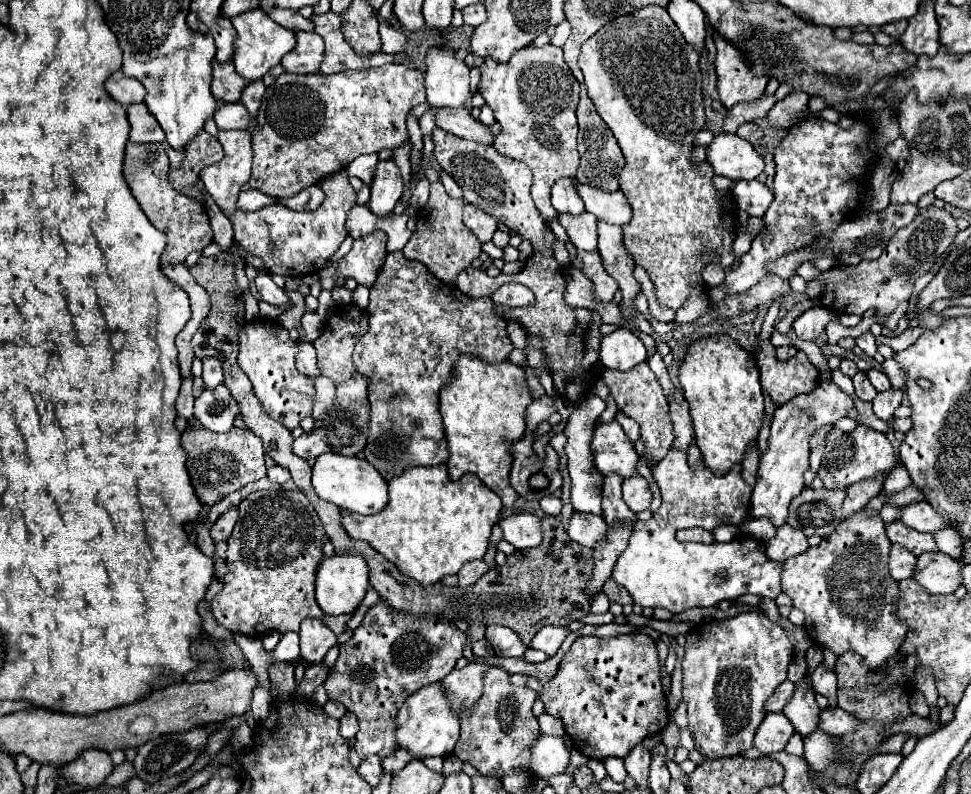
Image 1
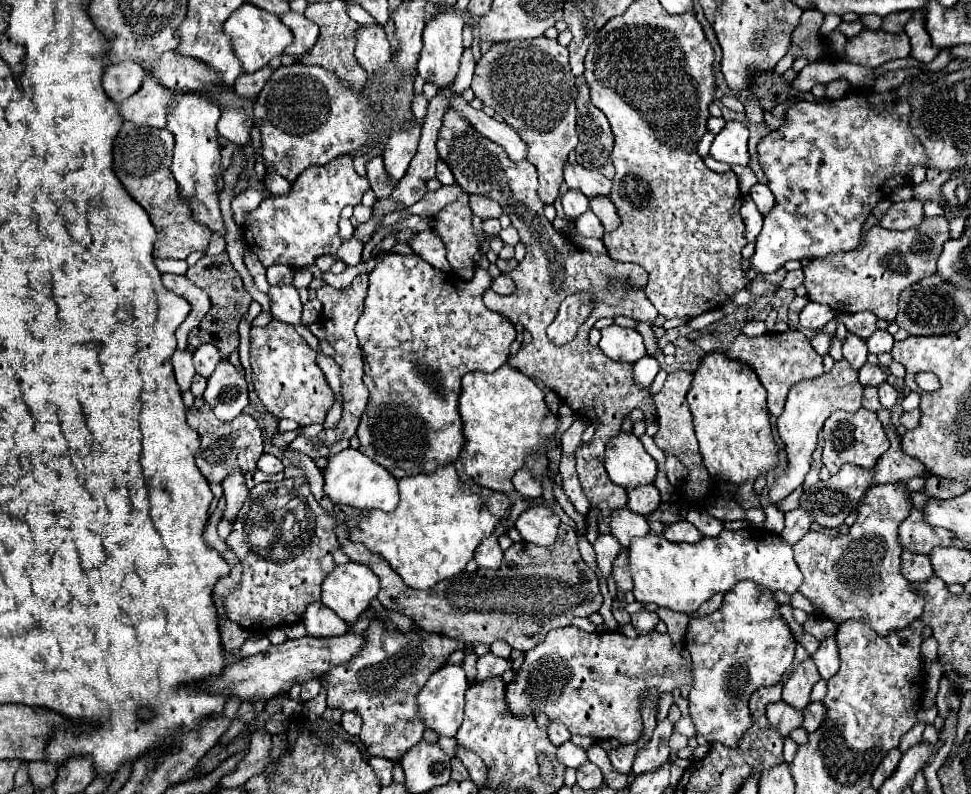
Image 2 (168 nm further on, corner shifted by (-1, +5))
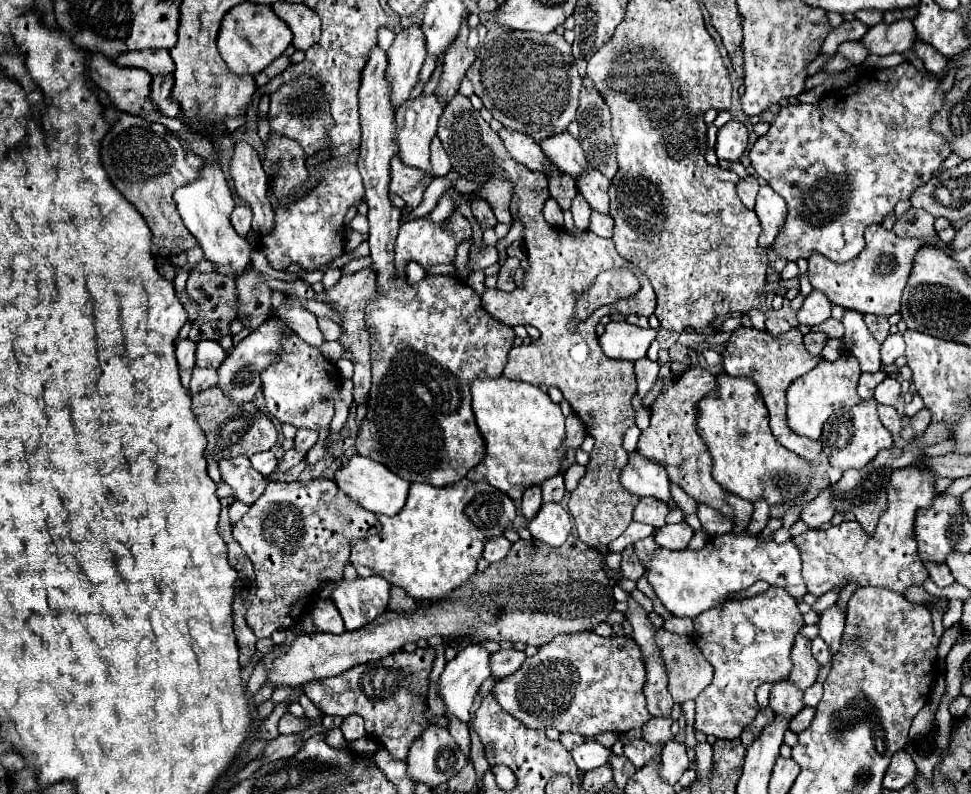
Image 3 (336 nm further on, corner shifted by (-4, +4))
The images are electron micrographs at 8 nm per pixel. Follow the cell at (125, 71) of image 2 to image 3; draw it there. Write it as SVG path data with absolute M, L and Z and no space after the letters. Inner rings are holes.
M93 55L89 63L93 83L107 93L113 107L123 113L149 115L157 107L151 103L151 73L143 69L129 69L111 63L105 55Z

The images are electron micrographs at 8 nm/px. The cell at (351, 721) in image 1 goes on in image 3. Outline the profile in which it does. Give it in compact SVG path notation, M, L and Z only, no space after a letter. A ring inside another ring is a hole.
M351 715L351 717L345 717L343 723L341 723L341 731L343 731L343 737L347 743L355 741L355 739L361 739L365 737L365 727L363 727L363 719L359 715Z

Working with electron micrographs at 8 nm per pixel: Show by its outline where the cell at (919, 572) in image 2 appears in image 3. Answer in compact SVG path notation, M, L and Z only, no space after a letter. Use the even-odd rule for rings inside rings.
M925 563L927 571L929 571L929 577L931 581L937 585L937 587L949 587L955 583L951 571L947 565L939 565L939 563Z

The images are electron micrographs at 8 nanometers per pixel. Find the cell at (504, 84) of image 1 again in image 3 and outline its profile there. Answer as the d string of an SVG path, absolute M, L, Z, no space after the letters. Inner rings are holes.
M509 31L505 41L495 41L491 47L485 47L485 39L483 39L483 43L477 47L475 63L467 69L467 77L475 85L475 95L483 101L483 105L493 113L497 121L501 121L509 129L533 137L537 143L541 143L543 139L555 133L565 131L567 125L575 119L581 77L573 63L571 45L565 41L563 35L555 31L547 35L535 31Z

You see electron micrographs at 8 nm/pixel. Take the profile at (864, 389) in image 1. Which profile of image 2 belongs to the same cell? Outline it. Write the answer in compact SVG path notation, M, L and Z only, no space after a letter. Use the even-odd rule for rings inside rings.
M866 386L864 388L864 392L862 392L862 406L868 408L868 410L872 410L872 412L876 412L876 410L882 408L880 402L878 402L878 390L874 386Z

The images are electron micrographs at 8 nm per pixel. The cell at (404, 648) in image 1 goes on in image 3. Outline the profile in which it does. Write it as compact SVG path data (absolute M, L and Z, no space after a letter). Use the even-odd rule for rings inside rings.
M433 647L417 649L415 653L399 651L389 659L385 657L379 661L363 663L337 677L307 683L303 691L325 715L361 715L365 719L367 735L375 737L395 759L405 761L411 743L429 725L429 721L423 717L423 711L427 707L429 673L433 659Z

